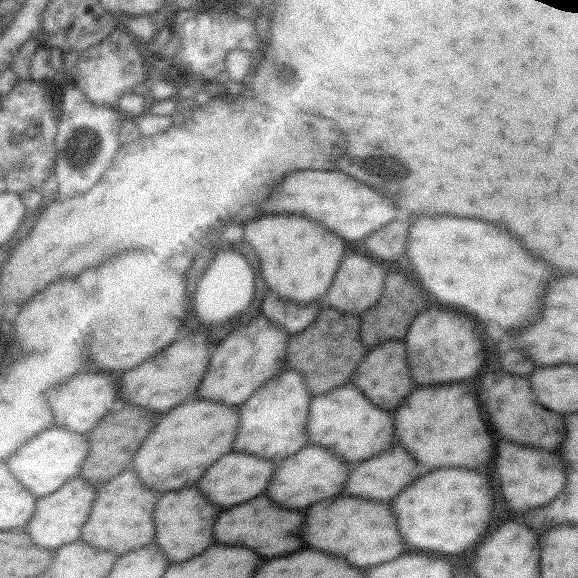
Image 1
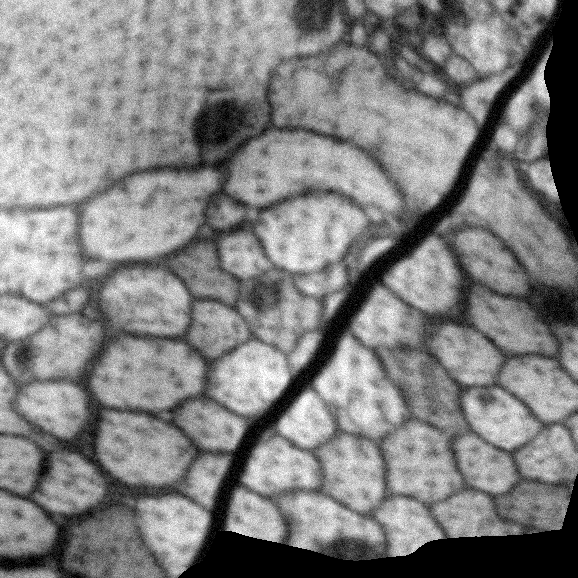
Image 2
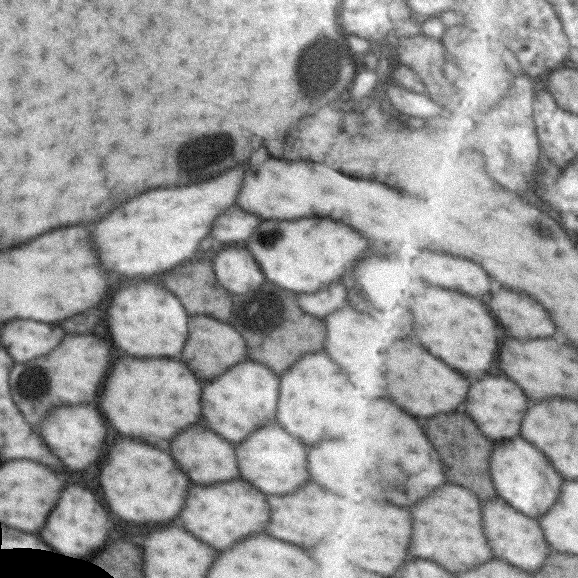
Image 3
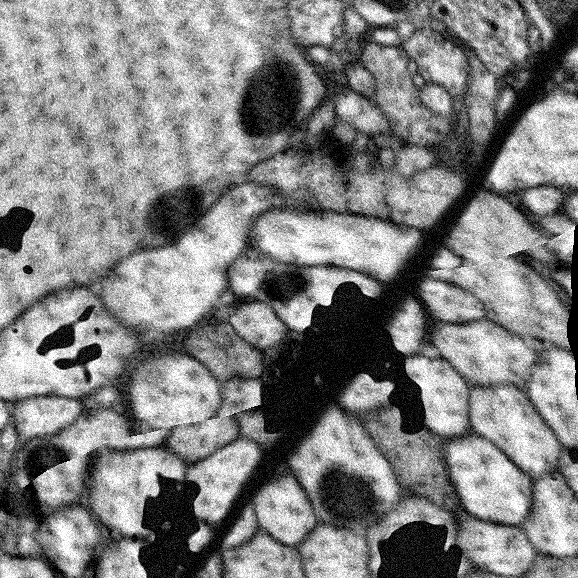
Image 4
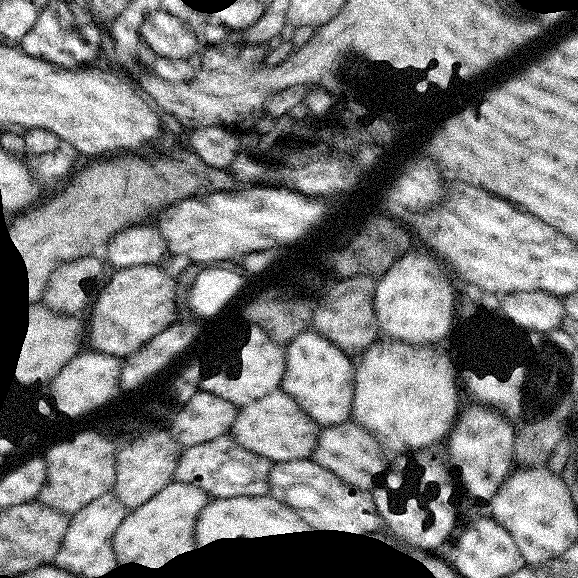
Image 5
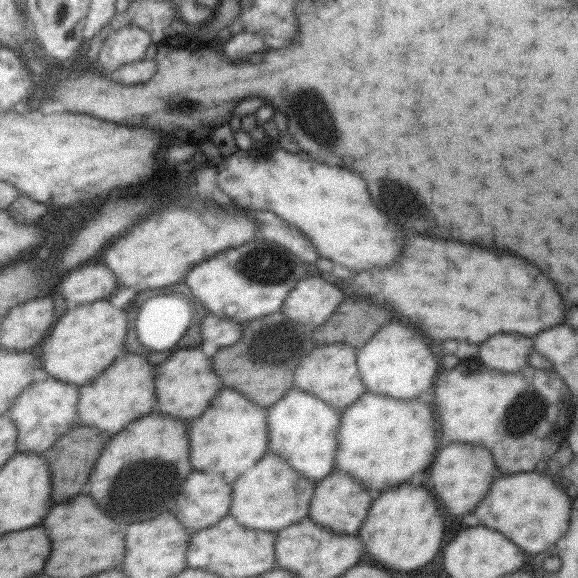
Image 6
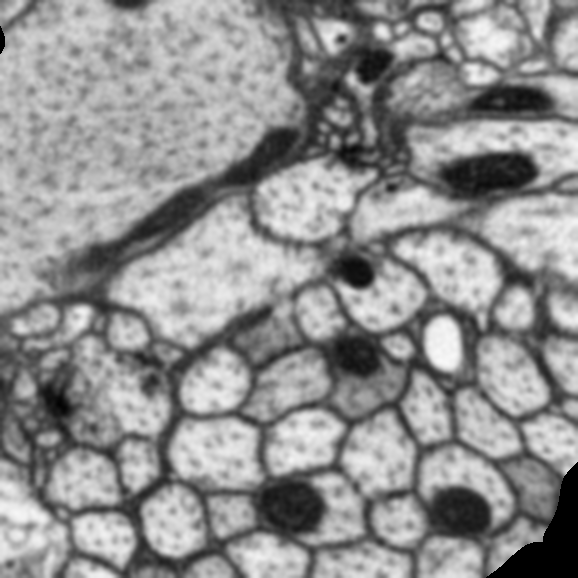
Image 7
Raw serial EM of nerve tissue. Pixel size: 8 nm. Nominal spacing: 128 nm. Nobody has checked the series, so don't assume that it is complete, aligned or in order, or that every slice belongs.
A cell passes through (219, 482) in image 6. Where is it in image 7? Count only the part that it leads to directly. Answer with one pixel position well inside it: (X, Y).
(400, 520)

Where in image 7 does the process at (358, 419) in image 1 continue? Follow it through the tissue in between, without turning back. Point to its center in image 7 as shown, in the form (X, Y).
(303, 442)

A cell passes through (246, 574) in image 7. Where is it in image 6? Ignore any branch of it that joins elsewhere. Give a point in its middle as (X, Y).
(317, 555)

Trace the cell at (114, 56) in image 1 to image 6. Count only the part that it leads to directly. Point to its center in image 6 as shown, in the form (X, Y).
(128, 45)

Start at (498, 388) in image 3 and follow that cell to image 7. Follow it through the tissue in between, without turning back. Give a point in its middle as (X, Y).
(553, 439)

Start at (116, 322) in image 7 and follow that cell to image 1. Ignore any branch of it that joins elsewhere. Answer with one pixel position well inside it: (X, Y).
(565, 389)

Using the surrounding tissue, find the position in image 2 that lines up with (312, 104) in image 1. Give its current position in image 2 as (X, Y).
(300, 42)

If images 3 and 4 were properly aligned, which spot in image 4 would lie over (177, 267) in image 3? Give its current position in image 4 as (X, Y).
(188, 327)

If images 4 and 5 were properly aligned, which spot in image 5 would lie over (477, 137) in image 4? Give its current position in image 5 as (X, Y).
(129, 89)

